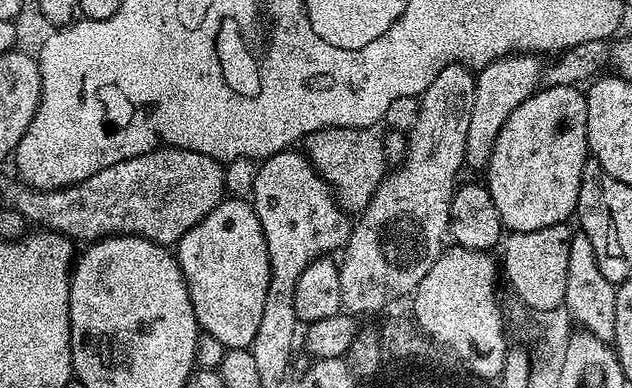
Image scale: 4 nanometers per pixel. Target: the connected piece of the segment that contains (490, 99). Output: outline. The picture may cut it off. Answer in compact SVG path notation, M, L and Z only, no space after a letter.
M533 54L504 56L476 73L477 85L473 91L471 122L467 126L467 142L465 143L465 164L468 167L488 169L495 138L499 134L503 122L507 122L509 115L525 99L538 91L543 64L542 61L537 60L540 59Z

